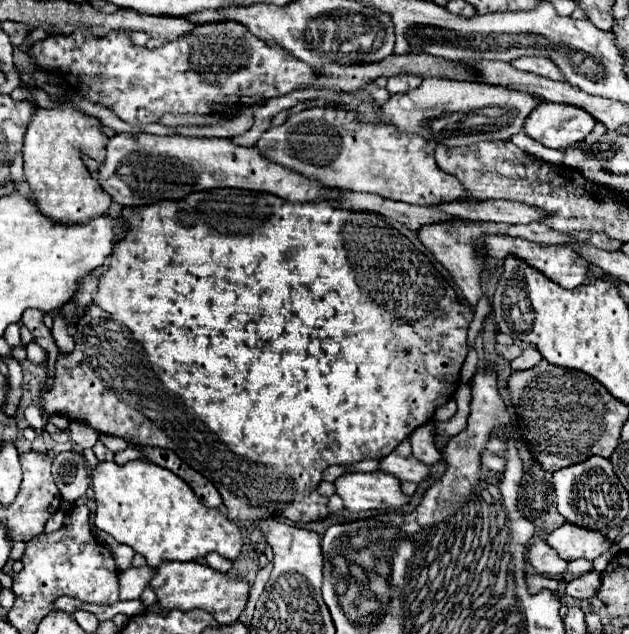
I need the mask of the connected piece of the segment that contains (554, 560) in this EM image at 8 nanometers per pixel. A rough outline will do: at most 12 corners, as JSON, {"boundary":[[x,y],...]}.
{"boundary":[[544,540],[528,548],[526,560],[536,572],[560,576],[568,566]]}

